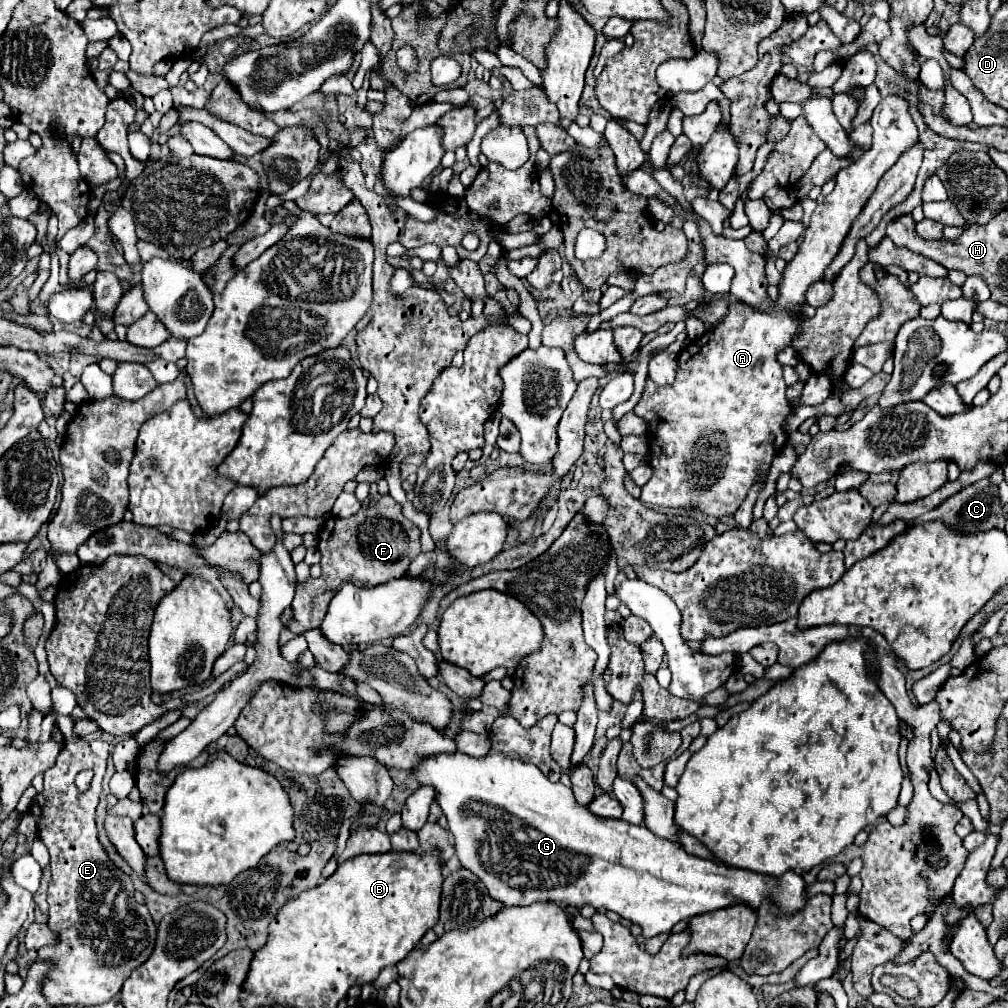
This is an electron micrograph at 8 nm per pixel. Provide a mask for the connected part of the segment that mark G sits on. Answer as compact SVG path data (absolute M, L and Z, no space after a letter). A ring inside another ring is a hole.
M460 751L442 753L424 757L416 767L412 767L412 775L420 785L432 785L436 789L436 803L448 819L448 829L454 835L454 849L460 863L482 879L492 899L504 903L506 907L530 905L536 901L556 901L570 907L592 903L596 909L604 907L616 911L622 919L640 925L644 937L654 937L670 933L670 927L678 921L730 905L744 903L758 911L766 901L766 879L770 887L768 903L772 915L794 915L802 911L808 901L804 879L792 871L780 877L766 877L748 869L734 869L688 855L678 843L656 837L644 825L594 815L588 807L574 799L570 787L552 783L536 765L520 759L496 753L488 753L480 759ZM576 857L588 857L586 867L578 875Z

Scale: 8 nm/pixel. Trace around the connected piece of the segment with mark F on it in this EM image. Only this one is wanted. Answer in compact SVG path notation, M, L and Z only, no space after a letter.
M380 495L380 499L376 499L376 503L370 507L362 507L358 513L354 513L348 519L326 519L324 527L318 533L318 549L322 553L322 577L318 579L308 579L304 583L298 581L296 585L296 595L294 595L294 603L292 603L292 617L290 623L286 625L286 629L290 629L294 635L302 635L308 629L320 627L320 619L324 619L326 607L330 597L336 593L336 589L342 583L360 583L364 587L376 587L382 585L386 581L392 581L400 575L404 575L408 571L408 565L420 555L420 529L416 529L404 515L400 505L390 497L390 495Z

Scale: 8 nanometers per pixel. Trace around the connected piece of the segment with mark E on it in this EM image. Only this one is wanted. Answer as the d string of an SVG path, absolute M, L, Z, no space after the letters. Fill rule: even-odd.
M72 739L66 741L64 749L60 751L56 765L44 773L44 789L36 793L30 815L36 819L38 839L48 847L50 861L52 861L52 879L48 885L48 905L50 905L50 929L58 931L60 943L54 947L44 947L38 951L36 961L50 961L52 969L46 975L46 981L42 981L42 993L48 1005L52 1007L68 1007L68 1005L100 1005L112 999L120 993L120 987L124 979L142 965L156 941L156 925L148 913L146 905L136 903L134 899L134 885L132 879L122 873L106 855L104 847L98 841L98 829L96 829L96 805L98 795L102 789L102 777L106 773L106 761L108 761L108 743L96 739L96 741L84 741L84 739ZM82 769L94 769L96 771L96 785L90 787L90 791L80 793L74 785L76 773Z

